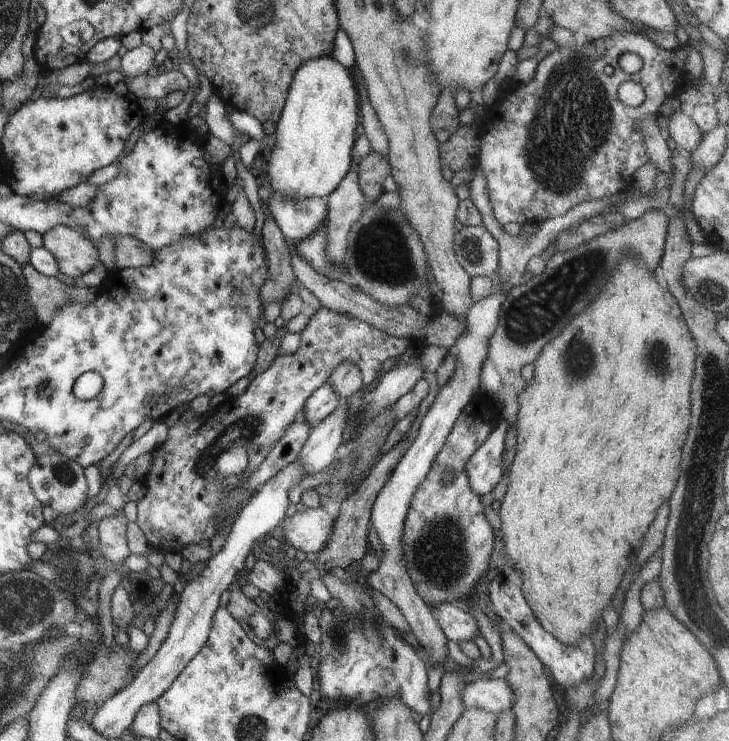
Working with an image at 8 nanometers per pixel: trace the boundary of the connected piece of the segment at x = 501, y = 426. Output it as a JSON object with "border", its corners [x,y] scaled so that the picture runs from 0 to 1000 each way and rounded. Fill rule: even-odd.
{"border":[[[687,563],[672,588],[667,591],[667,596],[639,623],[638,633],[645,659],[656,669],[675,664],[689,646],[689,613],[697,578],[697,568]]]}

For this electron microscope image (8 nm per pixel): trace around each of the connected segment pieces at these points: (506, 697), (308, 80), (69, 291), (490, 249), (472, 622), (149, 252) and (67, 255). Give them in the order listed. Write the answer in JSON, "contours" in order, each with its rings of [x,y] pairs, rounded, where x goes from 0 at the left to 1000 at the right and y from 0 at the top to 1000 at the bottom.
{"contours":[[[[694,915],[657,916],[642,922],[631,942],[636,957],[661,955],[683,964],[702,955],[705,928],[700,928]]],[[[454,76],[420,81],[420,86],[403,97],[403,108],[374,181],[373,205],[364,213],[372,255],[362,262],[387,262],[398,270],[446,266],[458,259],[483,224],[486,177],[494,155],[490,111],[483,93]]],[[[43,356],[30,359],[30,370],[38,383],[36,402],[47,417],[53,437],[62,439],[71,432],[74,421],[91,410],[123,410],[136,395],[136,387],[92,387],[81,374],[55,370]]],[[[663,302],[627,310],[623,316],[623,340],[646,374],[675,374],[684,364],[684,327]]],[[[610,812],[594,821],[606,853],[616,864],[623,864],[623,866],[650,865],[660,857],[652,834],[634,815]]],[[[159,317],[156,320],[160,364],[211,356],[213,336],[178,317]]],[[[99,306],[70,308],[59,316],[59,332],[77,347],[82,370],[99,377],[126,364],[136,351],[132,327]]]]}

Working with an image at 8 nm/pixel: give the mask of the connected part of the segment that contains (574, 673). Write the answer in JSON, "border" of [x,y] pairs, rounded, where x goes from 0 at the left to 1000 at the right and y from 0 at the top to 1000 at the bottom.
{"border":[[[694,767],[691,772],[686,772],[676,780],[671,792],[671,806],[679,827],[689,837],[694,837],[702,850],[712,860],[716,860],[716,864],[738,885],[743,896],[748,896],[749,901],[754,904],[754,912],[768,926],[774,926],[775,931],[804,920],[815,910],[815,901],[818,901],[815,899],[818,896],[818,880],[812,864],[807,858],[796,858],[793,869],[771,869],[754,853],[749,853],[749,848],[745,848],[737,831],[733,831],[733,826],[716,799],[716,787],[716,777],[705,767]]]}

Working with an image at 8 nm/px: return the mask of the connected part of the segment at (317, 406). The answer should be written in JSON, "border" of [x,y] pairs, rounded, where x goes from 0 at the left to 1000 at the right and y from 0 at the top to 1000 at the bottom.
{"border":[[[447,514],[447,518],[442,518],[418,543],[413,563],[429,579],[438,570],[442,570],[444,564],[464,551],[466,540],[468,537],[464,537],[464,532],[455,524],[455,518],[450,518],[450,514]]]}

